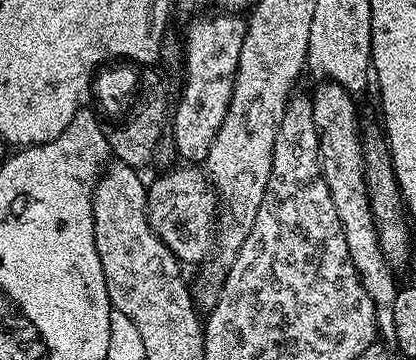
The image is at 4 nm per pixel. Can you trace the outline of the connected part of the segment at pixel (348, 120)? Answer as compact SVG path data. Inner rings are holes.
M322 84L326 85L320 85L314 93L312 92L322 174L328 183L328 191L332 191L332 203L336 206L336 215L340 215L340 227L344 227L344 239L348 239L348 255L352 255L352 263L356 267L360 283L364 291L368 291L368 299L372 299L376 309L378 337L383 342L390 343L396 335L394 304L400 285L399 282L394 282L395 270L391 269L384 259L384 251L380 251L378 228L374 222L368 199L368 187L364 179L366 164L362 154L360 120L358 121L358 113L354 110L355 98L343 85Z

